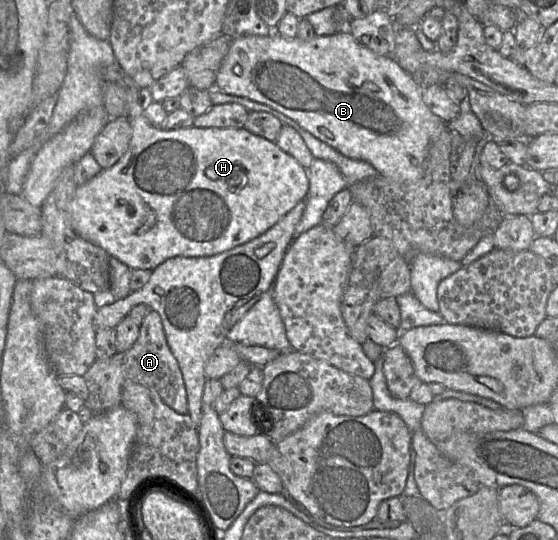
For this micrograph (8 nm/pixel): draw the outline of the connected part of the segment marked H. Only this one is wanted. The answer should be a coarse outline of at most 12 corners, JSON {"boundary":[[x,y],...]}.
{"boundary":[[243,128],[165,129],[132,137],[73,230],[130,269],[265,233],[308,171]]}

